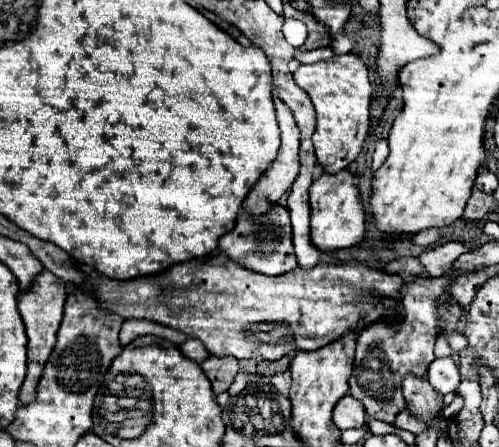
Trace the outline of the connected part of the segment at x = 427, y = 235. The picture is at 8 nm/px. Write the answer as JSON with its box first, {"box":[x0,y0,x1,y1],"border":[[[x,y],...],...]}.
{"box":[411,229,439,247],"border":[[[427,229],[427,231],[411,237],[411,241],[417,243],[417,245],[421,245],[421,247],[427,247],[427,245],[435,243],[437,239],[439,239],[439,231],[437,231],[437,229]]]}

